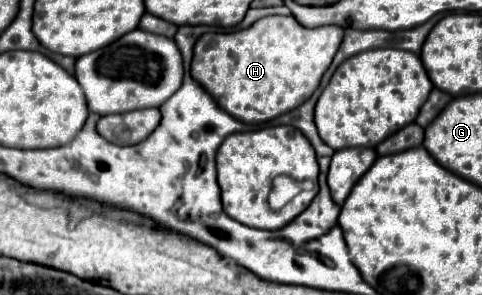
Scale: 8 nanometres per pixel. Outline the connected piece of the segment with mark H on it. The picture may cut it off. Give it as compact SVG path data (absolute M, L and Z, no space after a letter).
M265 16L245 30L209 32L203 34L195 44L191 76L233 118L245 124L263 124L297 108L307 98L311 98L335 56L335 48L339 48L339 44L343 42L343 32L345 30L339 26L305 28L293 16Z

